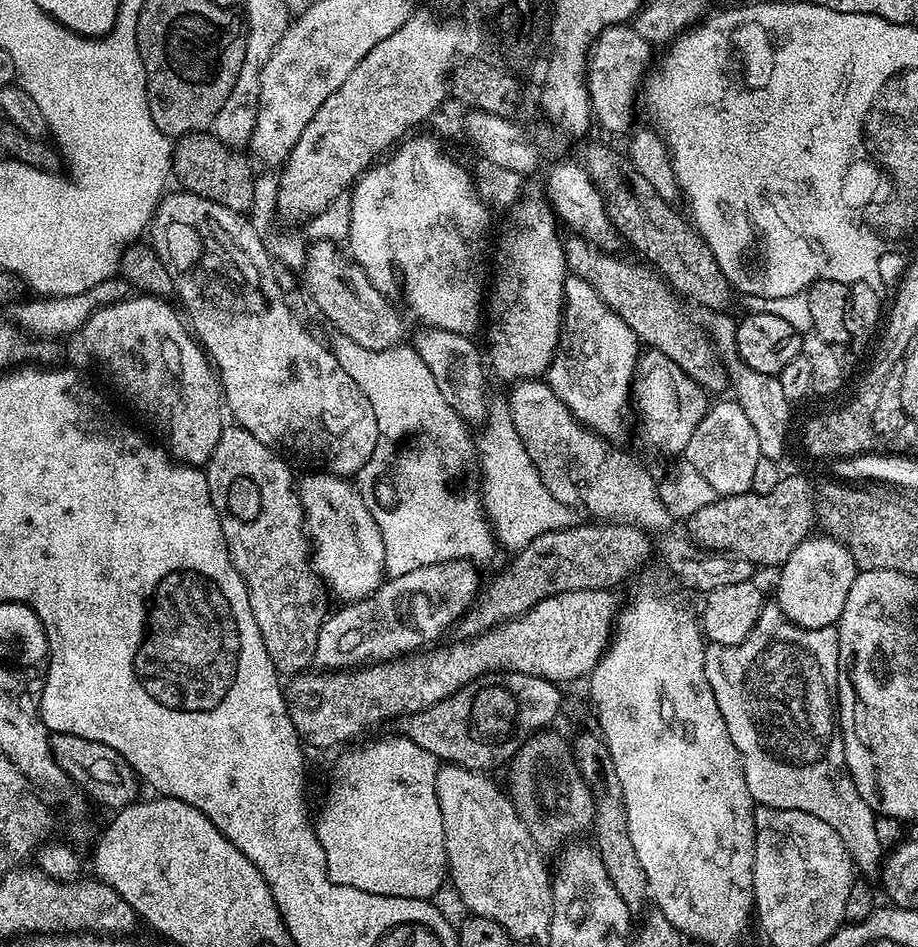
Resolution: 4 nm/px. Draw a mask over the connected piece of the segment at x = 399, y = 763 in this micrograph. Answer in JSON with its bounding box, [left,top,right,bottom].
[314,734,446,902]

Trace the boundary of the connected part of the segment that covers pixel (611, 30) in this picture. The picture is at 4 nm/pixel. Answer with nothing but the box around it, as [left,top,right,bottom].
[586,23,653,133]

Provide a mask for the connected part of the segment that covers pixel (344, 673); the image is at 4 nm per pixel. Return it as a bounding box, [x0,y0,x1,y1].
[282,588,618,748]

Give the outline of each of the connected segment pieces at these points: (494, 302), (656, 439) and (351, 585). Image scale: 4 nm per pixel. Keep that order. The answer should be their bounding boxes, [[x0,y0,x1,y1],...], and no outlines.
[[486,195,569,382],[634,348,710,453],[298,470,390,602]]

